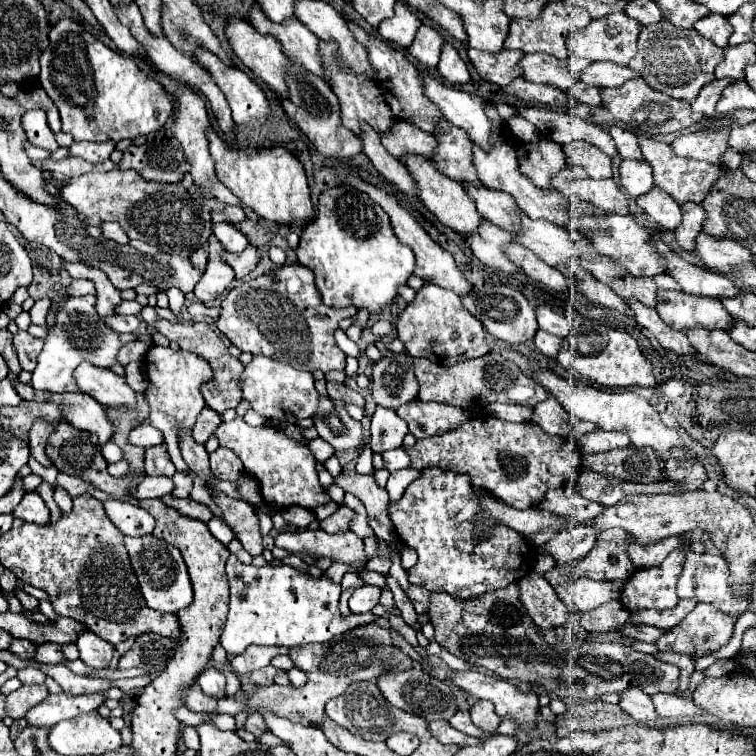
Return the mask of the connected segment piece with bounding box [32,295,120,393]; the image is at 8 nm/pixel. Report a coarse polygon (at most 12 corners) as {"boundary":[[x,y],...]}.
{"boundary":[[68,297],[48,331],[32,387],[80,391],[82,361],[110,369],[118,333],[96,297]]}

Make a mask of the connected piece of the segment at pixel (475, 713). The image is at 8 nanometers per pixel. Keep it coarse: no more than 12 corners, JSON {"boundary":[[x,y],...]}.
{"boundary":[[478,701],[470,709],[472,723],[484,733],[500,725],[490,701]]}

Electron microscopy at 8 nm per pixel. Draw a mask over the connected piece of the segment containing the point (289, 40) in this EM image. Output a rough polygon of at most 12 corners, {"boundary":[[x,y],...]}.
{"boundary":[[260,5],[248,21],[290,59],[324,77],[318,37],[296,17],[274,23]]}

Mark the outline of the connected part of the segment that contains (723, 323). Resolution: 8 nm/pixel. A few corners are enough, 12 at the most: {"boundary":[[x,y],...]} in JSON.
{"boundary":[[658,291],[656,311],[678,331],[728,331],[718,299]]}

